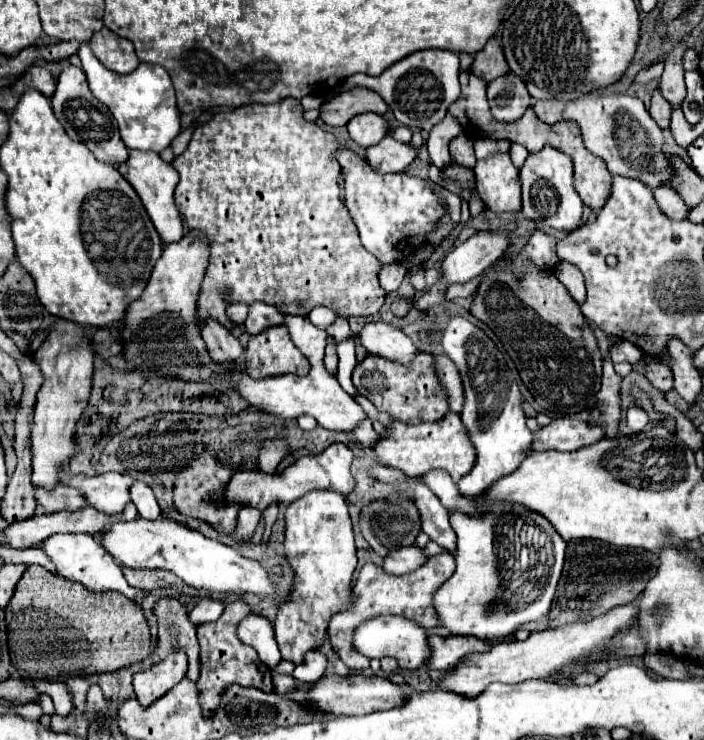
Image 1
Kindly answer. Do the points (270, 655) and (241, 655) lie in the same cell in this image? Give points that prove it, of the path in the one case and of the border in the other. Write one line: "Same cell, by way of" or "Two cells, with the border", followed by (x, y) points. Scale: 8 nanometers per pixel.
Two cells, with the border (252, 612), (238, 623), (237, 636), (244, 645), (253, 647), (259, 658), (270, 669)

